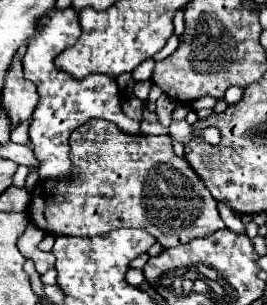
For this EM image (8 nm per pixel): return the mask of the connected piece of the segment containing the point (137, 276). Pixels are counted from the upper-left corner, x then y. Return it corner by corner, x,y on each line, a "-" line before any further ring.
129,268
127,274
125,274
125,280
129,286
135,286
135,288
143,288
143,270
135,270
135,268

